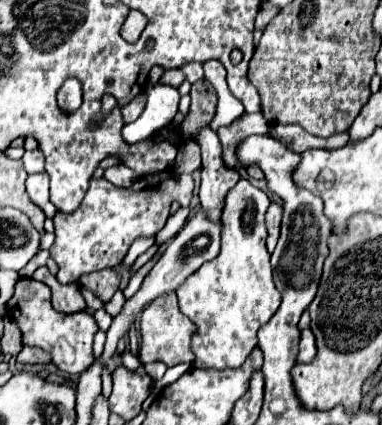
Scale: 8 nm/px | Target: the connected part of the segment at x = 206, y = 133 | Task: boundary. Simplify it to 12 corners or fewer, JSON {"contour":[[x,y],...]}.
{"contour":[[200,127],[200,205],[220,221],[226,191],[238,183],[236,169],[222,163],[218,135]]}

